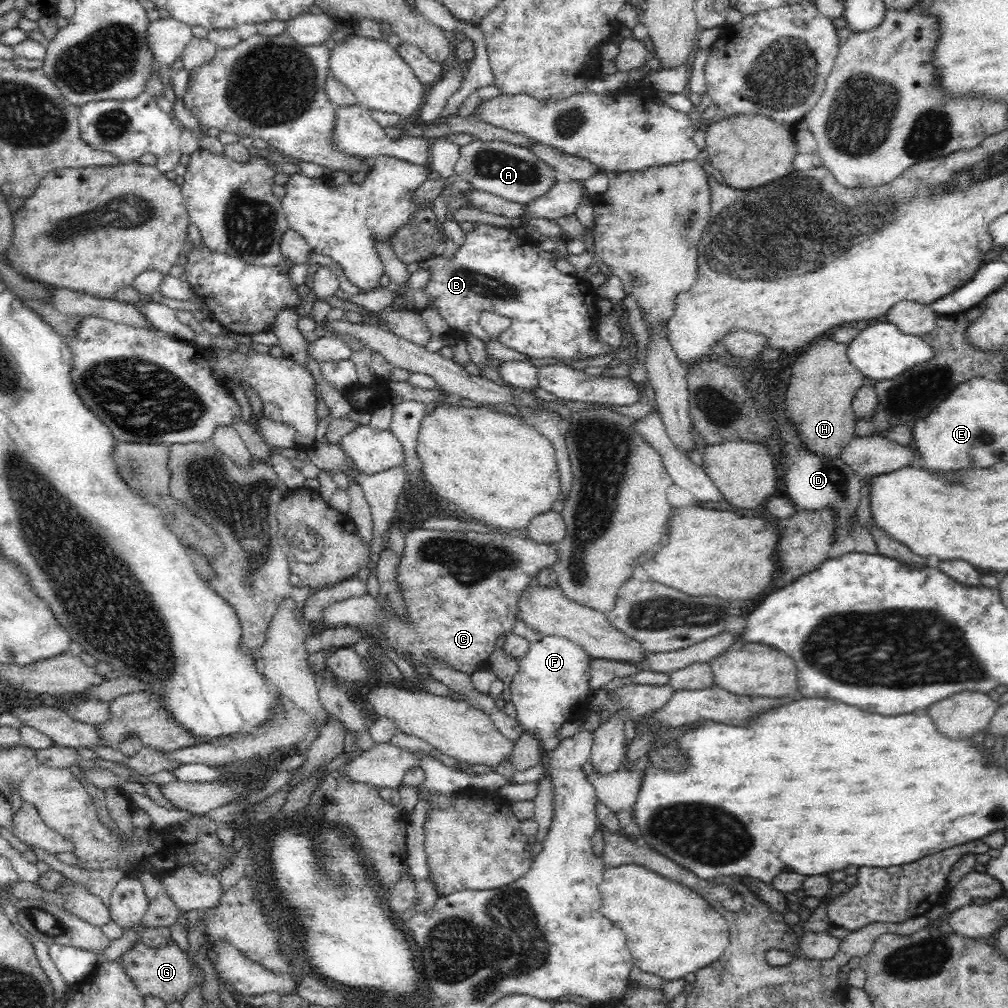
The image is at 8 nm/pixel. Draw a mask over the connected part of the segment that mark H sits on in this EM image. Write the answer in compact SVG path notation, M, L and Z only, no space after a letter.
M828 338L806 349L810 350L799 354L791 370L784 402L786 415L798 427L799 437L808 451L833 458L840 456L855 437L855 414L851 400L862 385L864 376L849 362L848 347L844 343Z

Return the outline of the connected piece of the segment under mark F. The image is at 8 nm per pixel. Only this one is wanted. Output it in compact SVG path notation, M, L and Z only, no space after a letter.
M517 620L512 633L528 639L529 649L519 658L519 669L513 676L508 690L515 706L514 717L522 728L544 742L551 752L560 740L554 739L556 728L564 722L578 721L589 708L586 698L590 695L590 655L583 647L567 638L540 635Z

